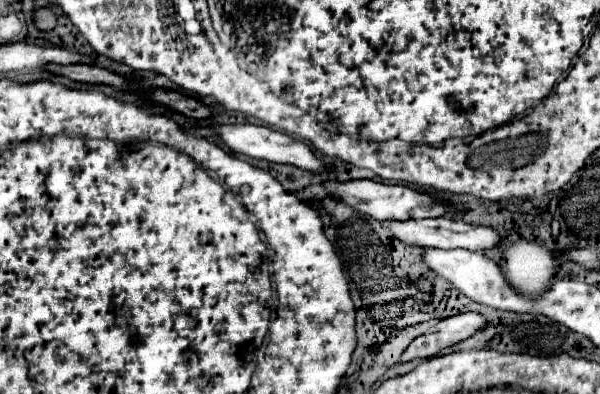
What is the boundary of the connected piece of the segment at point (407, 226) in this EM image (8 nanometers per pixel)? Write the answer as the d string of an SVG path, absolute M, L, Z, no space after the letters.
M421 218L421 220L387 220L385 226L391 230L391 234L397 240L403 240L403 244L409 246L423 246L423 248L467 248L473 252L483 252L487 248L493 248L499 242L499 234L487 226L471 226L465 222L457 222L451 218Z

